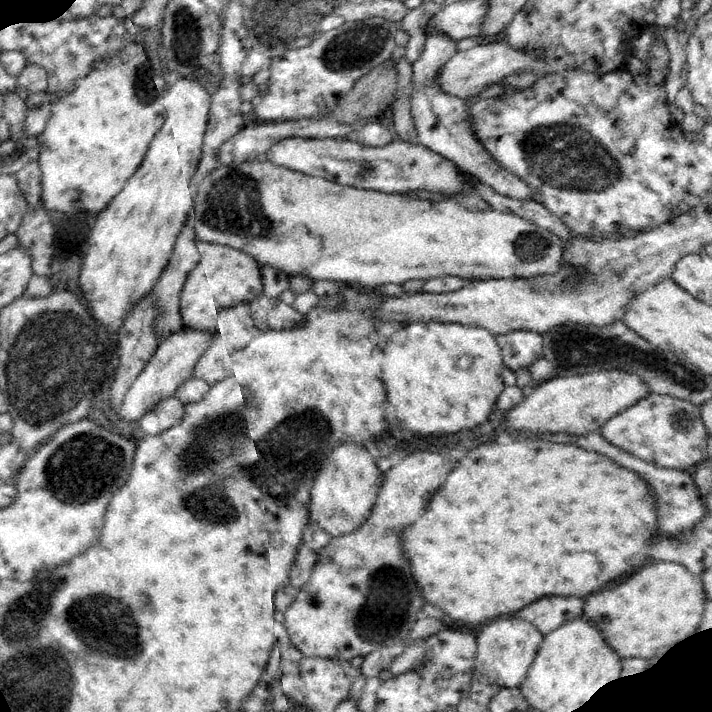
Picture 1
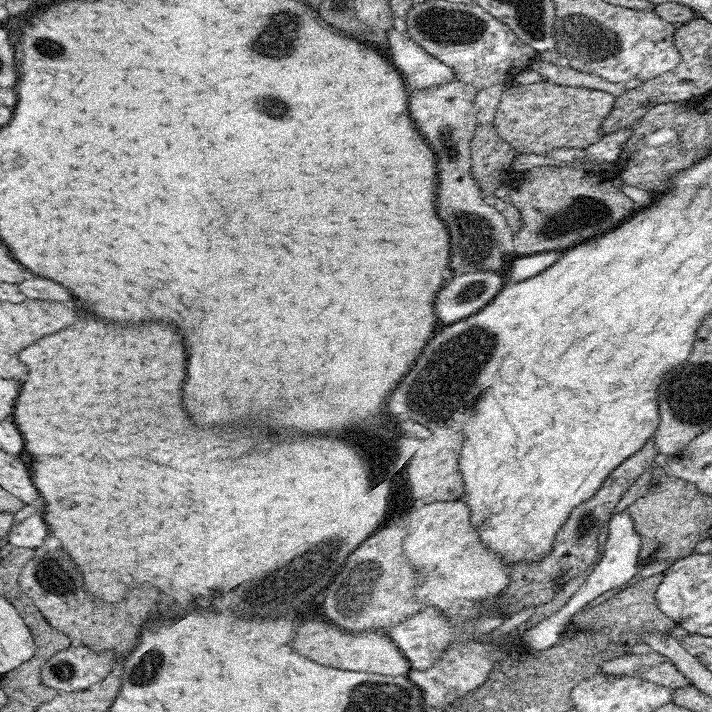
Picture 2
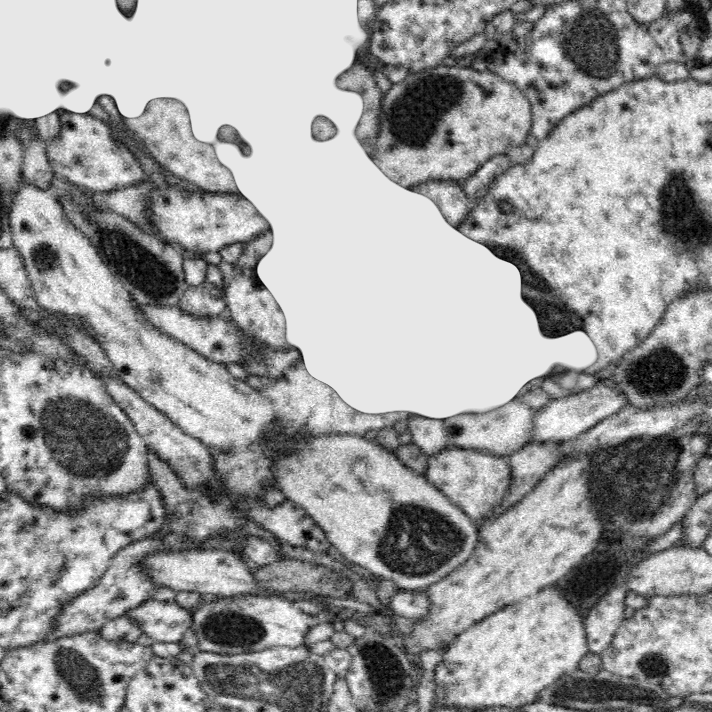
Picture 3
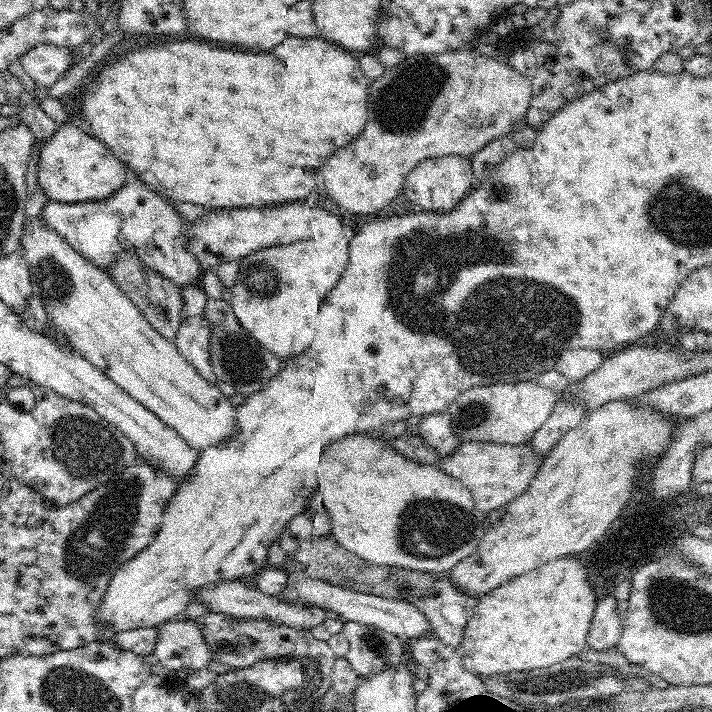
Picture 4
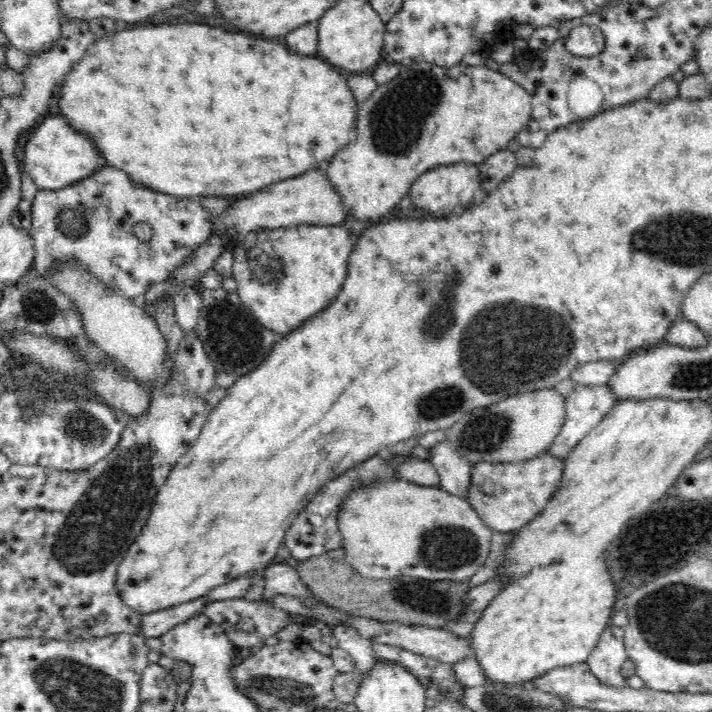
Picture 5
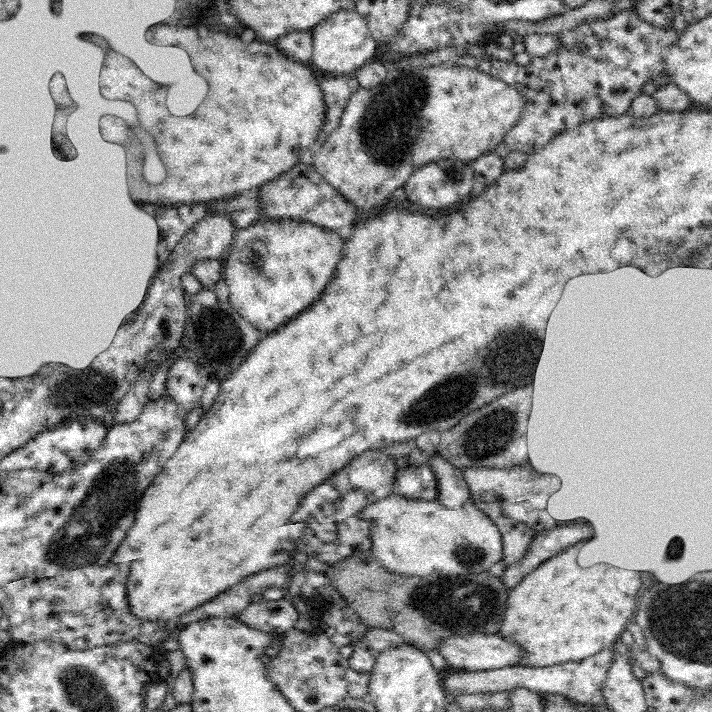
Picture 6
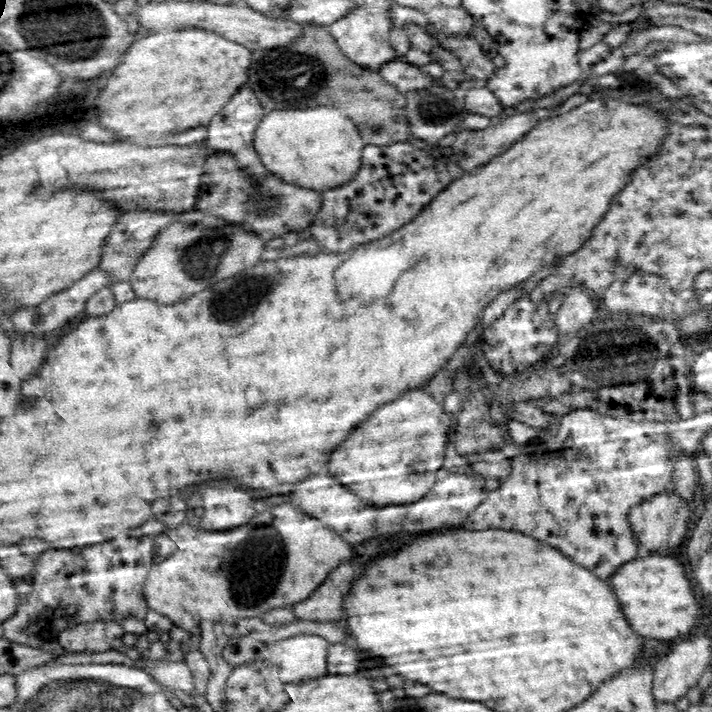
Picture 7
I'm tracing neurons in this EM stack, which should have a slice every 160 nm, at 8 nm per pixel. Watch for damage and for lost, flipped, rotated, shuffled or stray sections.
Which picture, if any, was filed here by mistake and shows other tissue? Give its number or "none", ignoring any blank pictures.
2

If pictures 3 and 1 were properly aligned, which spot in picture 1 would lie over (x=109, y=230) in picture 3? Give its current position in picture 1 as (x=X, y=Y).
(x=630, y=361)

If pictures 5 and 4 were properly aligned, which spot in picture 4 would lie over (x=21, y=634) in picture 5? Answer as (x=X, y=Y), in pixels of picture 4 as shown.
(x=21, y=649)

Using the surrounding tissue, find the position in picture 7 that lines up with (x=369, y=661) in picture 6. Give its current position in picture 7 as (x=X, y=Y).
(x=399, y=45)

